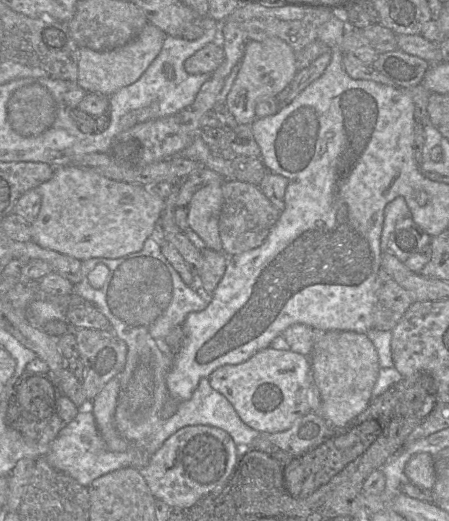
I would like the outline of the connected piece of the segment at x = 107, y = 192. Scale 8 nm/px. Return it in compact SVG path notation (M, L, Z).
M76 165L54 167L52 178L35 188L41 196L41 206L37 218L31 224L31 241L41 248L56 251L81 262L95 257L116 259L143 248L145 240L153 233L160 219L162 211L159 206L164 199L143 185L108 179Z

